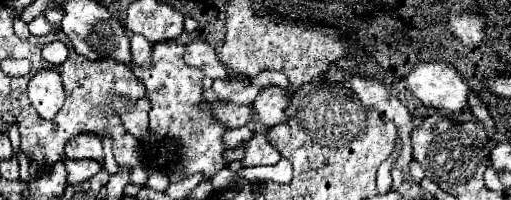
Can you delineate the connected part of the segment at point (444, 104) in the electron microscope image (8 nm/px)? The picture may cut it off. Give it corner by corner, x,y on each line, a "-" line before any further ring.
418,64
406,80
412,94
424,106
454,114
468,104
468,86
462,82
456,70
446,64

